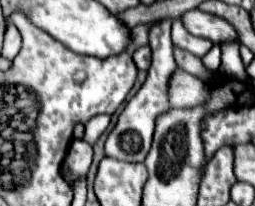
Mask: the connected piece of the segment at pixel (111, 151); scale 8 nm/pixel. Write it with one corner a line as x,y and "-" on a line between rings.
164,19
158,25
150,27
152,65
148,69
148,79
144,81
140,91
128,101
126,109
118,117
116,127
110,131
110,135
106,139
106,155
108,157
116,157
116,159
122,159
122,161
132,161
132,163
144,161
148,151
150,151
152,135
154,135
154,129
156,129
156,119
170,109
168,87
170,87
170,77
176,71
176,61
174,61
172,41
170,41
170,25
172,25
172,19

